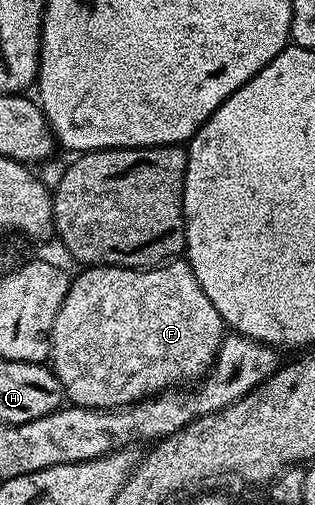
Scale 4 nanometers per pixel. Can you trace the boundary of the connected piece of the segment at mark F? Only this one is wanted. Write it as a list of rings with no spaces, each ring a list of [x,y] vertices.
[[[173,258],[159,266],[150,268],[117,268],[115,266],[88,266],[77,276],[71,277],[68,293],[58,310],[58,318],[54,318],[52,327],[50,367],[64,387],[64,395],[77,408],[121,408],[139,400],[147,400],[157,392],[167,392],[177,386],[188,386],[199,381],[216,361],[220,343],[224,341],[226,325],[224,319],[214,310],[214,302],[206,298],[206,290],[198,286],[198,278],[194,278],[194,270],[187,259]]]

